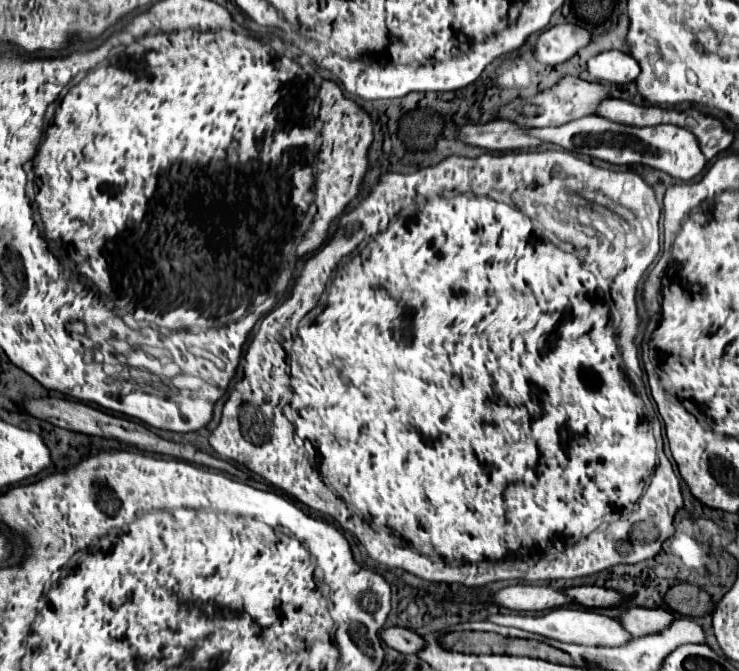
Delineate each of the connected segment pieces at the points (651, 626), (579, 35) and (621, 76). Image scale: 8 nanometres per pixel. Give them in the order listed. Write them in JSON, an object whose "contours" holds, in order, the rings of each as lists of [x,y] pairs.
{"contours":[[[[632,606],[628,608],[620,622],[632,636],[648,636],[654,632],[662,632],[662,628],[668,628],[676,616],[666,608],[640,608]]],[[[558,24],[544,30],[536,44],[536,58],[544,64],[570,60],[580,48],[592,42],[592,34],[576,24]]],[[[608,50],[590,58],[588,72],[594,74],[594,78],[600,82],[624,84],[638,78],[640,66],[630,54],[620,50]]]]}

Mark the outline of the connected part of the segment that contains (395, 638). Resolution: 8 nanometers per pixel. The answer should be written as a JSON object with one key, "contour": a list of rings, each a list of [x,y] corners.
{"contour":[[[386,628],[382,632],[382,640],[402,654],[418,654],[422,650],[422,636],[408,628]]]}

